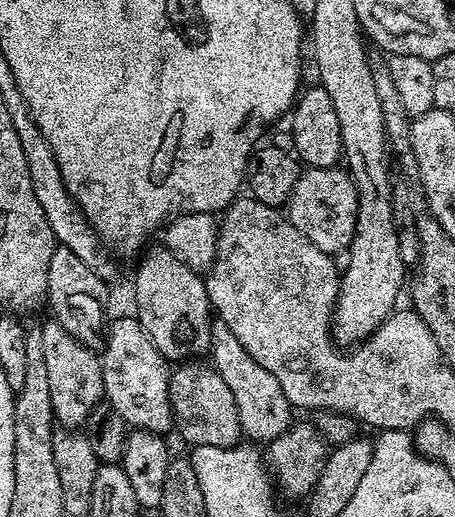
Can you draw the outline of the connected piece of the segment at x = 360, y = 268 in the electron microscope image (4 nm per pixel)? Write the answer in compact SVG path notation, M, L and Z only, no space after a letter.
M357 66L353 67L351 70L347 71L343 68L337 69L330 67L327 71L324 71L324 76L321 78L321 84L326 88L329 92L330 99L333 100L333 106L336 109L338 123L341 126L341 134L342 134L342 144L344 150L344 157L345 162L348 162L347 168L352 177L352 181L356 187L356 194L359 197L359 212L357 214L356 220L356 228L355 228L355 238L351 241L351 245L349 247L349 255L351 254L351 259L347 262L347 270L346 266L345 269L342 271L341 274L341 283L339 286L339 300L335 305L335 316L333 319L333 337L338 343L340 347L343 348L351 348L354 347L356 344L360 342L365 342L368 336L375 331L379 325L386 320L388 316L394 314L397 309L397 303L395 301L399 298L399 289L403 286L403 273L405 273L405 267L403 265L403 257L401 256L401 252L399 251L399 231L400 227L398 225L394 226L393 222L395 223L395 215L393 211L393 190L395 187L393 181L393 170L391 176L391 170L389 168L389 162L391 166L391 148L388 143L388 137L386 128L384 126L384 118L382 108L378 103L378 96L374 89L374 79L372 78L372 72L370 67L363 66L363 68L359 68Z

